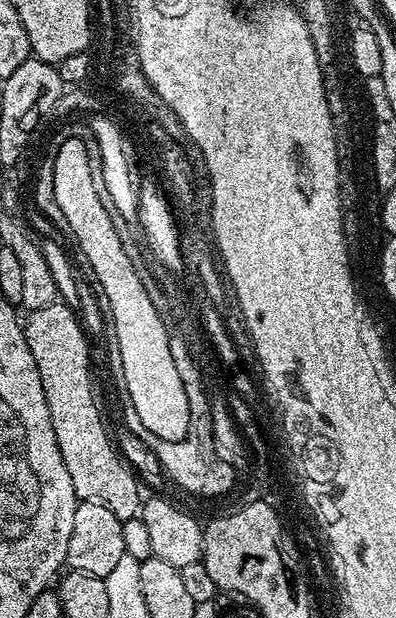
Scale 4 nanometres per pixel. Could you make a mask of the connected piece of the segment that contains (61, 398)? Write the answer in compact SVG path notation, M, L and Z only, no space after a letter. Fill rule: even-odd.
M58 302L28 313L23 320L27 346L39 366L39 382L43 382L55 442L59 442L59 454L63 454L63 466L67 466L67 474L71 474L71 486L75 486L78 501L99 502L123 522L135 519L143 503L141 488L136 474L129 469L132 467L123 458L113 456L101 431L89 397L84 341L74 324L78 313L70 308Z

